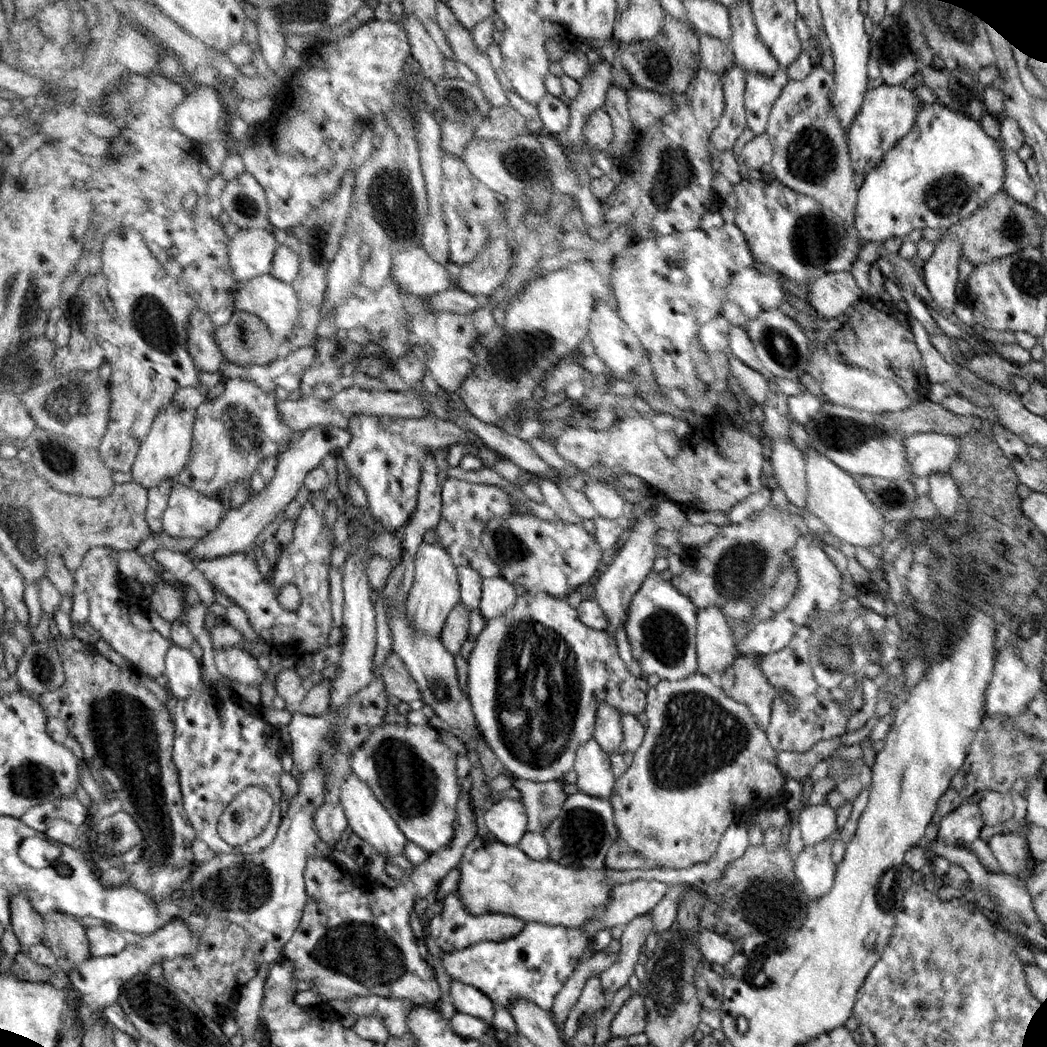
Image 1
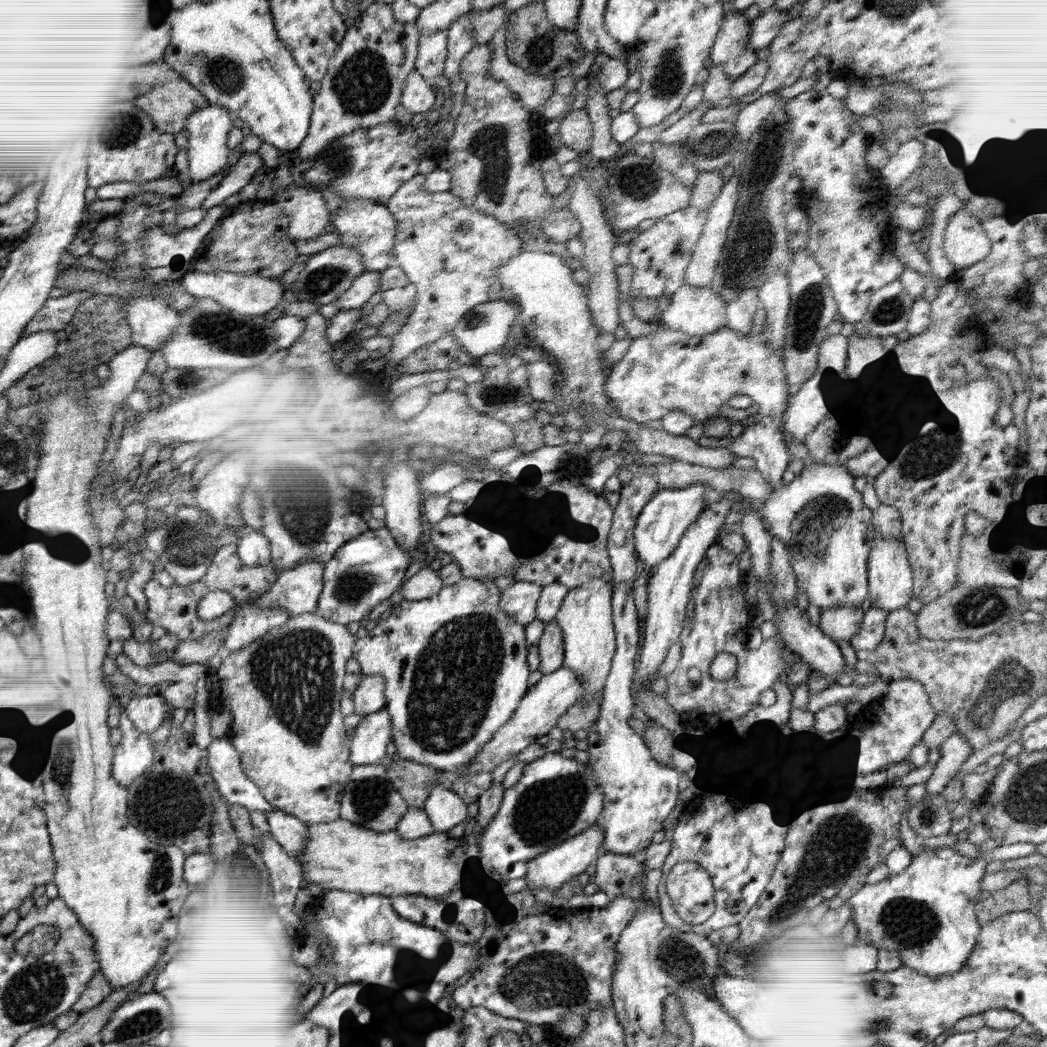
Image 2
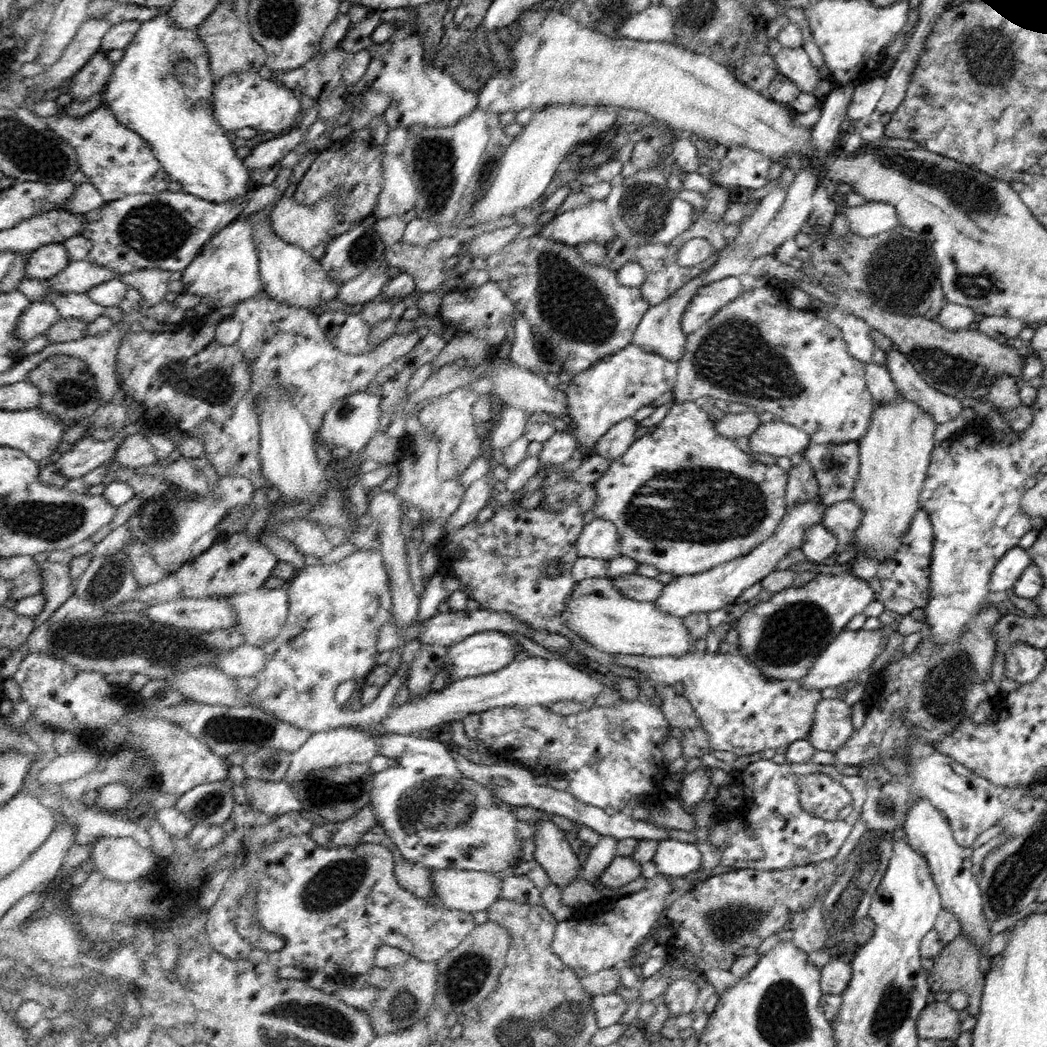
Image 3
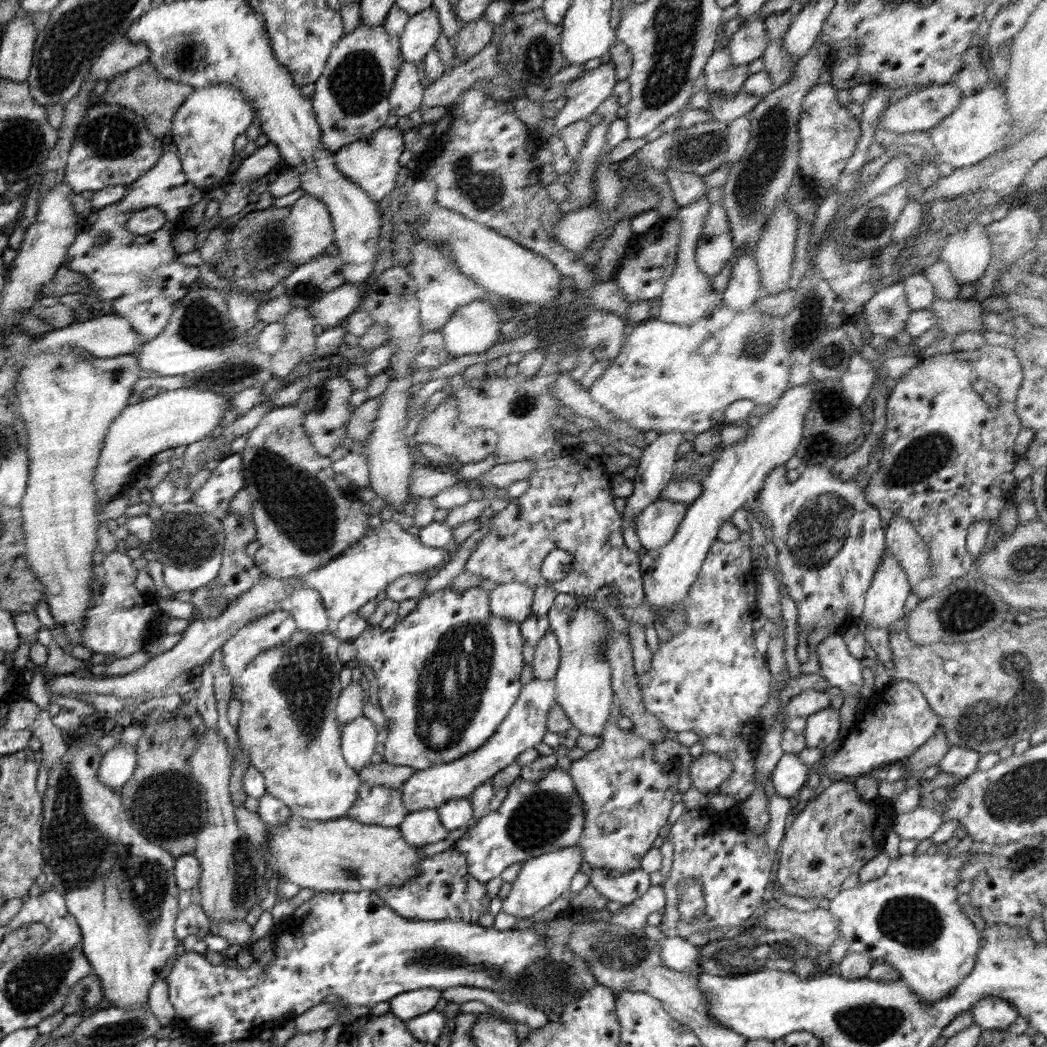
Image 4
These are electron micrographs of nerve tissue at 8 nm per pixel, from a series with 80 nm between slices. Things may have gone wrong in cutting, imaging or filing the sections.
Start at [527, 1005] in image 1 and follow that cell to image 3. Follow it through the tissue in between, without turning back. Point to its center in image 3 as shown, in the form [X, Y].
[1043, 501]

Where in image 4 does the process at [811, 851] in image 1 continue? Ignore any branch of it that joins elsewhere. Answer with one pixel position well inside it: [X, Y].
[117, 768]

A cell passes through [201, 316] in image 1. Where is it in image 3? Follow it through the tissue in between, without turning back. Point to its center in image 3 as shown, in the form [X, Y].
[334, 835]

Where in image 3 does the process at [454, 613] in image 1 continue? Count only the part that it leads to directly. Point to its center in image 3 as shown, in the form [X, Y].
[638, 588]

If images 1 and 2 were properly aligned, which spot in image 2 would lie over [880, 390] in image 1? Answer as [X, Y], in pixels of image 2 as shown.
[227, 283]

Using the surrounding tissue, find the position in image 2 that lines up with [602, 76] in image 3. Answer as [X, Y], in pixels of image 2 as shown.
[74, 460]

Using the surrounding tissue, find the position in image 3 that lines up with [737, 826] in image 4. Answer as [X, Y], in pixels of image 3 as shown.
[744, 820]

